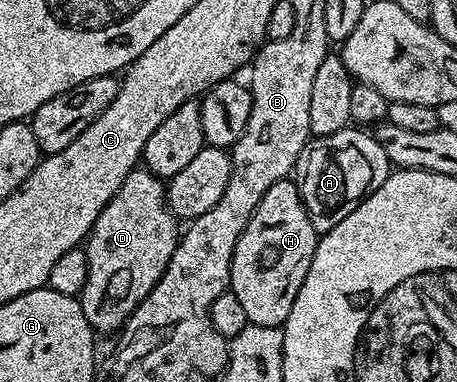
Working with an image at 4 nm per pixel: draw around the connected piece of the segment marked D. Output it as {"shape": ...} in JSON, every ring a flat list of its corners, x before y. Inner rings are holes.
{"shape":[[137,167,126,175,126,183,118,187,114,199,106,203,106,207,98,215,92,232,86,238,88,270,86,283,78,294,78,300,86,319,92,324,97,334,112,333,124,328,124,322,133,311,140,306,140,301,150,295,152,288,162,279,166,267,176,250,178,240,178,219,168,208,166,185,159,177,155,177,149,169]]}

